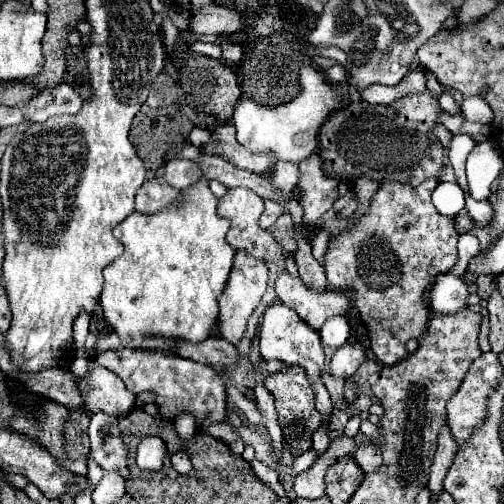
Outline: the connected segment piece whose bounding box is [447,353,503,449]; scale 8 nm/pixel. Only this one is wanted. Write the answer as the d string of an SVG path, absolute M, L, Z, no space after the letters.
M483 353L477 361L473 361L469 373L465 375L465 381L461 383L461 389L449 399L447 425L449 425L451 435L453 435L459 449L463 449L467 445L469 437L473 435L473 431L485 423L485 419L489 415L487 397L499 385L501 377L503 377L503 369L501 369L501 363L499 363L497 355L495 353Z

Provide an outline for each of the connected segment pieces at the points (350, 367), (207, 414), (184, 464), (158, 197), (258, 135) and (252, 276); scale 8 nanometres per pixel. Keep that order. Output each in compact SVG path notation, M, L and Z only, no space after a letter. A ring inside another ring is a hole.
M345 343L335 351L329 365L329 375L335 379L347 379L359 369L365 357L365 349L359 343Z
M117 349L105 351L95 357L95 361L113 371L121 381L131 389L133 395L141 391L149 391L155 395L155 405L159 407L161 423L175 423L175 419L183 413L191 413L197 419L199 429L207 429L215 423L227 421L227 393L225 381L215 373L213 367L183 359L178 355L163 355L153 351L135 351L135 349Z
M185 451L173 453L173 455L171 455L171 465L173 465L173 469L175 469L177 473L181 473L181 475L185 475L185 473L189 473L189 471L193 469L191 459L189 459L189 455L187 455Z
M155 177L151 181L145 181L141 185L141 189L137 191L135 211L153 215L153 213L159 213L161 209L173 205L179 199L181 199L179 189L175 191L175 187L171 187L163 177Z
M335 65L333 69L329 69L329 83L327 83L317 69L307 69L301 73L299 93L293 99L287 93L285 99L279 99L279 103L283 105L277 107L257 105L253 99L243 95L233 115L237 141L245 145L251 153L267 153L275 161L299 163L307 159L311 153L317 151L317 129L321 129L321 121L325 121L325 117L329 117L333 109L339 109L341 105L349 105L345 73L347 69L343 65ZM343 91L345 91L345 101L343 99L337 101L337 97L343 95Z
M237 253L229 283L223 291L223 295L219 297L219 335L225 341L237 345L243 339L247 321L253 315L253 311L257 309L265 289L267 289L267 265L263 261L249 257L247 253Z

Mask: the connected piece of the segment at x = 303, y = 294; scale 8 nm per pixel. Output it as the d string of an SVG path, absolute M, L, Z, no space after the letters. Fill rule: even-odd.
M281 271L275 279L275 293L315 331L319 331L329 317L345 315L351 309L351 297L347 293L333 289L327 289L325 293L311 291L301 279L293 279L287 271Z

